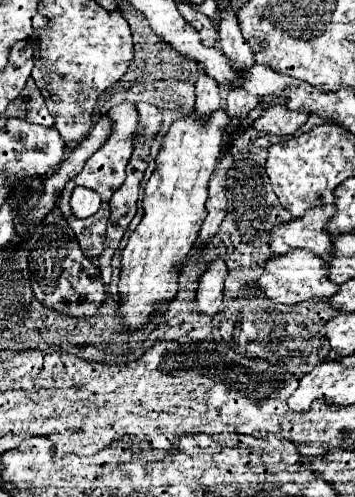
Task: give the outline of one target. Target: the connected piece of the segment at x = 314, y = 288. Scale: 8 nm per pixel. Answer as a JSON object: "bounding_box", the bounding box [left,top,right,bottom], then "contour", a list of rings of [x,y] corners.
{"bounding_box":[260,250,338,304],"contour":[[[296,250],[296,252],[284,254],[284,256],[276,256],[274,260],[270,260],[266,264],[266,270],[260,278],[260,292],[280,304],[300,304],[300,302],[308,302],[312,298],[328,300],[330,296],[334,296],[334,292],[338,292],[338,286],[334,282],[330,282],[326,264],[328,262],[324,258],[316,256],[310,250]]]}

